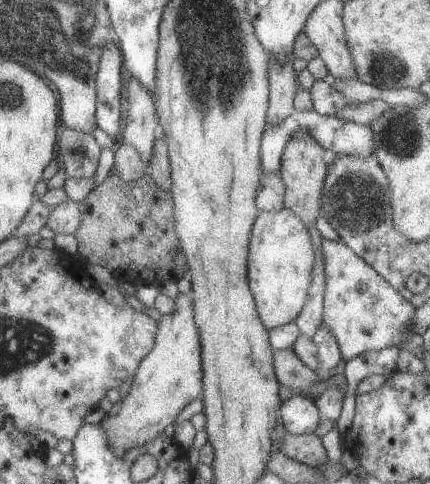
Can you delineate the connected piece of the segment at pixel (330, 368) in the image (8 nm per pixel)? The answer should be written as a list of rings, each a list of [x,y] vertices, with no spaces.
[[[319,327],[317,334],[313,336],[313,340],[317,348],[317,360],[319,360],[319,368],[317,368],[317,376],[323,381],[327,381],[334,373],[340,370],[339,362],[343,358],[337,338],[335,334],[325,328]]]

